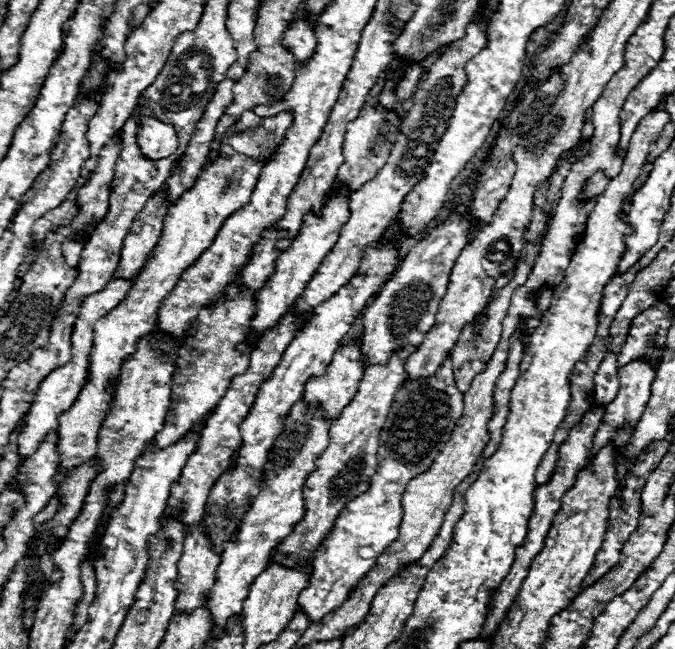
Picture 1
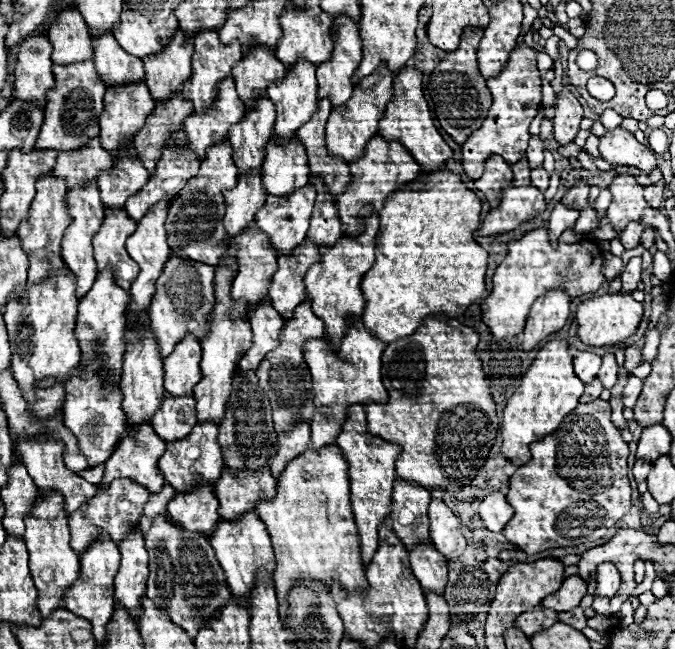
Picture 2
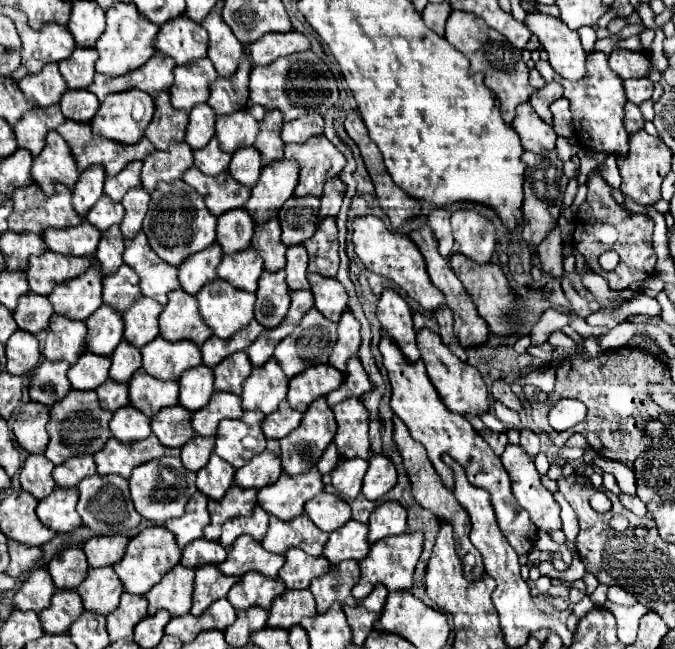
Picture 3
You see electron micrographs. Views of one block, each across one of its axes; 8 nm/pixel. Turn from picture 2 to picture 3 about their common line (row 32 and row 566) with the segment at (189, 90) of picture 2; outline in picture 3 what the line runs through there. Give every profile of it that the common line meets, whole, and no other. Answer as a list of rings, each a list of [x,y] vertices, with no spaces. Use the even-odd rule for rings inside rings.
[[[204,564],[196,568],[194,594],[192,594],[192,614],[200,616],[212,602],[226,598],[228,590],[238,582],[238,576],[224,576],[216,564]]]

